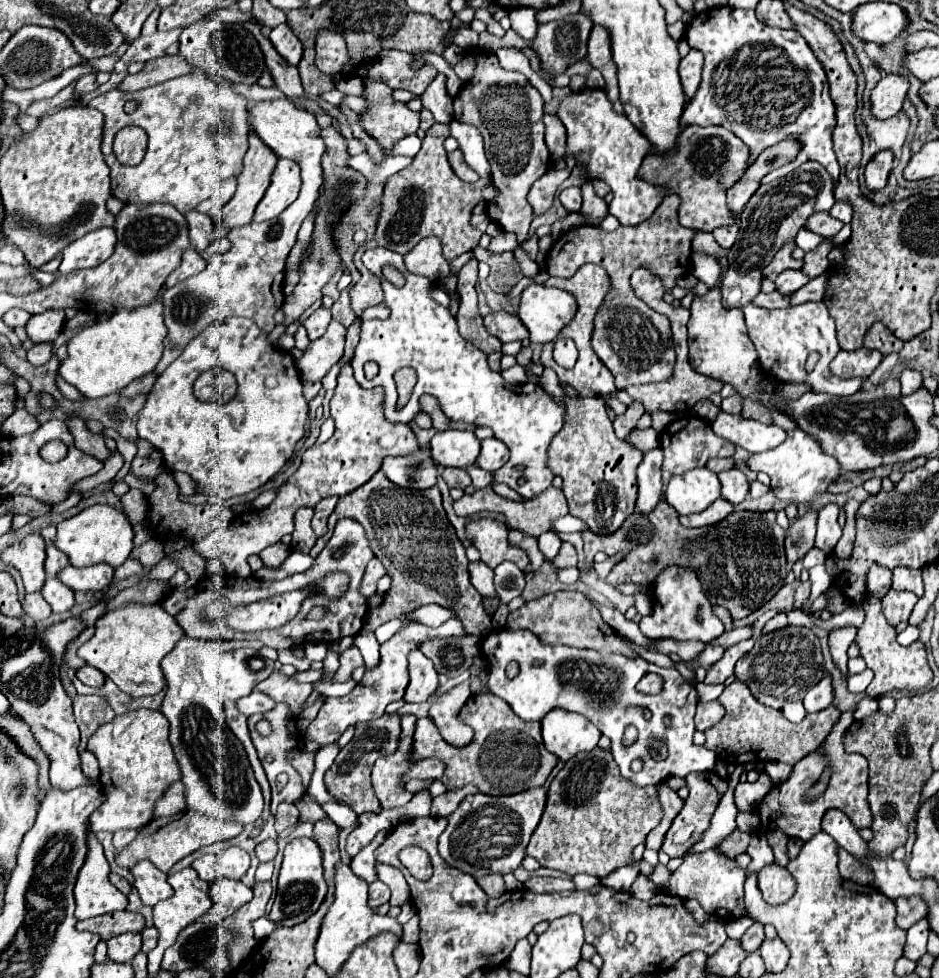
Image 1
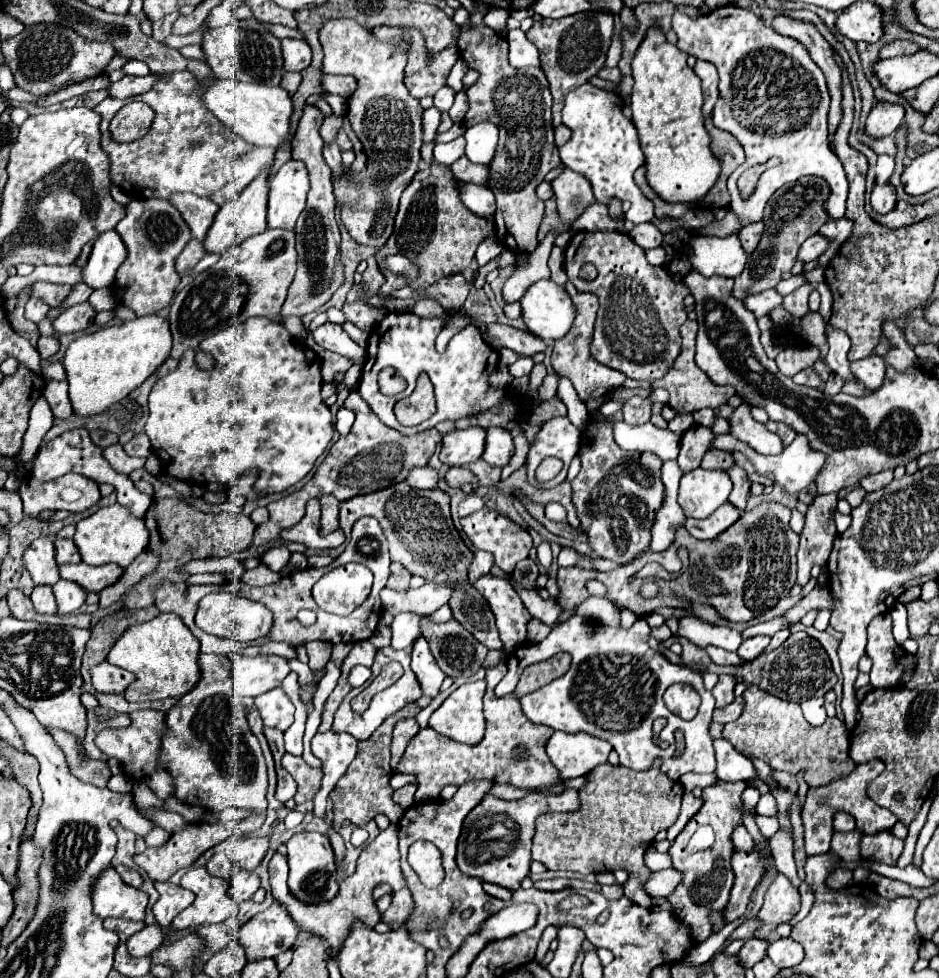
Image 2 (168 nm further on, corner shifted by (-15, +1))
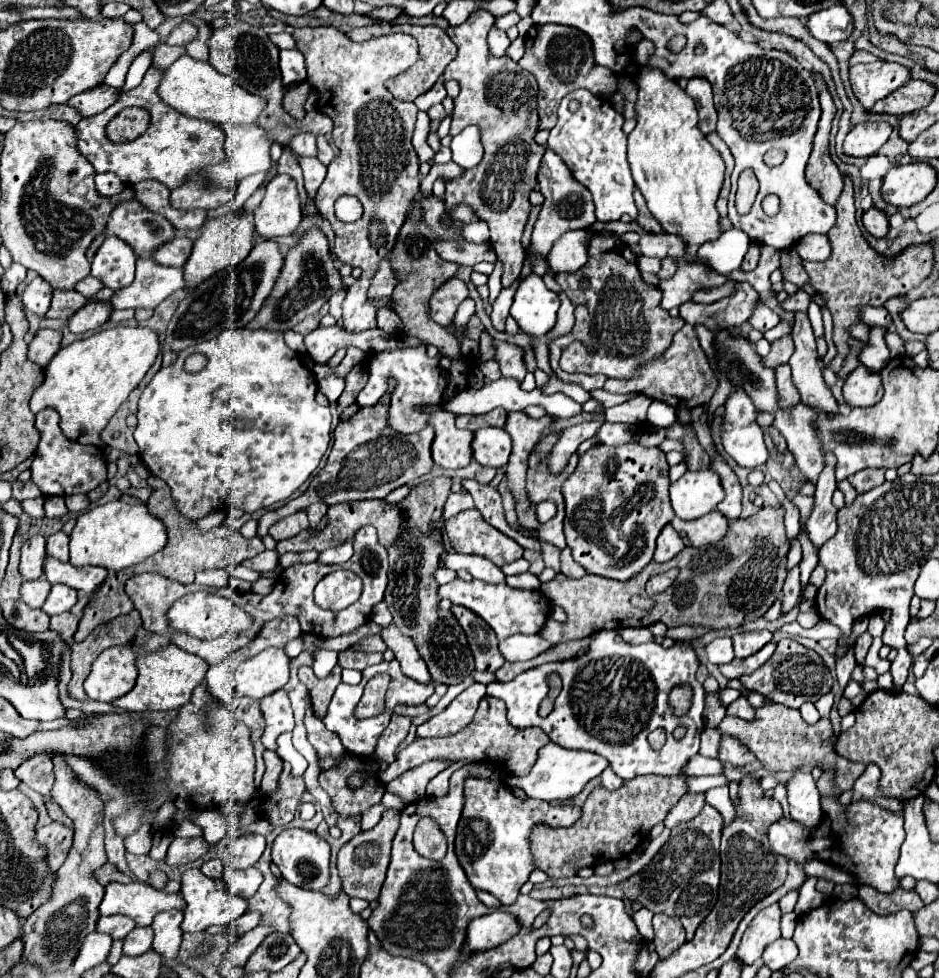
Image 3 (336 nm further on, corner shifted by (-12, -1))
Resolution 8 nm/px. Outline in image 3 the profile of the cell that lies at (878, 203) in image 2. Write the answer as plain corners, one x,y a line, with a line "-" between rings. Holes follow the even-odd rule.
871,208
871,210
867,210
863,214
863,226
875,238
883,238
889,232
889,220
887,220
887,216
881,210
877,210
877,208

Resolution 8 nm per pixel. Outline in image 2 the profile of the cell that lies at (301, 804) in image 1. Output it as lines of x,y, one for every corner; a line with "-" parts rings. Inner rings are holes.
286,754
282,758
282,766
294,776
294,780
298,782
298,792
296,792
296,804
304,804
314,800
316,792
320,790
320,782
322,782
322,772
318,768
312,768
304,762
302,756
292,756

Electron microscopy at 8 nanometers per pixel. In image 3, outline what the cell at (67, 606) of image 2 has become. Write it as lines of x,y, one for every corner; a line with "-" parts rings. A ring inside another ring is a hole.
51,586
51,592
49,592
45,604
41,606
41,610
49,616
63,614
63,612
69,612
69,608
75,602
77,602
77,590
73,590
69,586

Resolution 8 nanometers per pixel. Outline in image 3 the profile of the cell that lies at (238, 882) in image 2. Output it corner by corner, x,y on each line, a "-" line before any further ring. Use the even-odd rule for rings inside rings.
253,866
247,870
225,868
222,879
225,882
226,890
235,896
241,896
241,898
251,898
257,892
259,884
263,882
261,872

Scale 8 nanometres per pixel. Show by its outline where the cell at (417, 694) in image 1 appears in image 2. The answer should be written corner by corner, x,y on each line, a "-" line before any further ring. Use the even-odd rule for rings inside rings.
418,638
414,642
414,652
412,652
412,670
422,686
422,692
430,698
434,698
440,692
440,686
446,678
446,674
440,670
440,666
436,664
436,660
432,658
430,646
426,642
426,638

